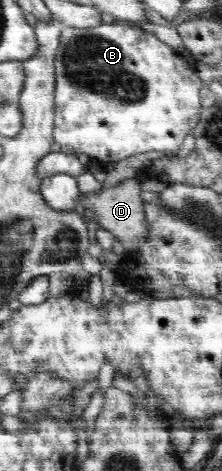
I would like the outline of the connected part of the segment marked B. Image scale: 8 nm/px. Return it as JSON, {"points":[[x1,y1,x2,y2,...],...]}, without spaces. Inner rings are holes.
{"points":[[117,20,113,24,100,24,92,28,71,28,66,27,62,30,61,40,58,50,55,54,55,97,54,97,54,144,57,149,66,149,69,152,88,154,92,162,100,165,103,162,118,162,128,158,133,154,156,151,159,156,170,157,178,152,184,139,188,136,191,128,188,124,190,116,200,114,202,105,200,103,200,90,202,90,202,81,193,63,185,62,181,54,174,48,158,40,150,32,146,32,141,26,134,23,129,26,122,24]]}

